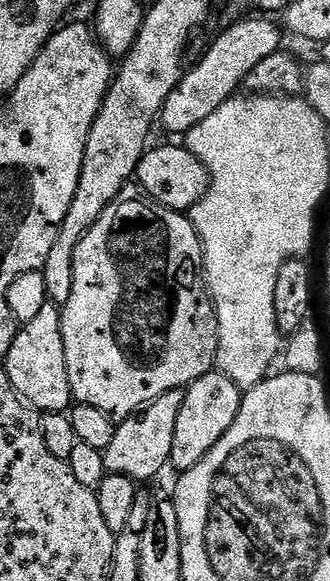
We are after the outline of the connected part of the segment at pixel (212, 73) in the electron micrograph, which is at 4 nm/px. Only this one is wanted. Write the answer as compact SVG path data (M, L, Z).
M255 17L259 19L243 19L232 27L227 27L211 43L211 48L199 59L195 68L184 74L183 80L169 93L158 122L171 135L186 136L205 117L217 113L225 101L236 98L237 92L243 87L245 77L259 62L265 61L274 51L280 50L279 31L270 23L270 18Z

